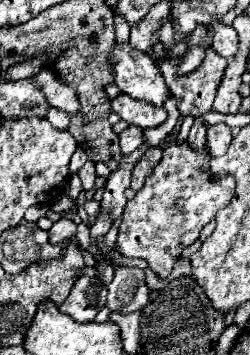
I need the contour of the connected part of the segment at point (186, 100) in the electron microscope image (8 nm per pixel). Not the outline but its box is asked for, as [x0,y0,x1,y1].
[158,18,226,116]

